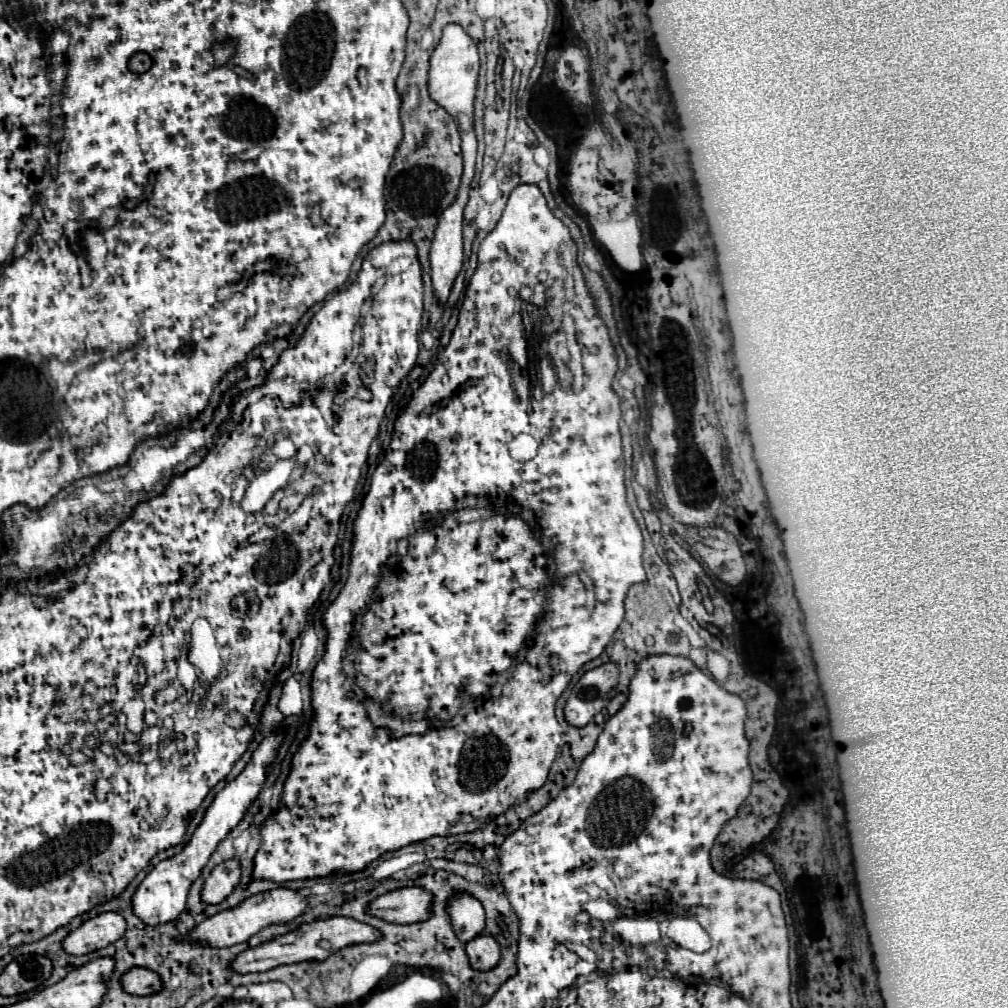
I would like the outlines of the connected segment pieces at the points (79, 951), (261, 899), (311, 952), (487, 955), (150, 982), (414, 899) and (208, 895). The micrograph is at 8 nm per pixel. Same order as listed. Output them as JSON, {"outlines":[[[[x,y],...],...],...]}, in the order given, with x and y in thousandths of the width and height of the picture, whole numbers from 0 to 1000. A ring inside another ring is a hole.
{"outlines":[[[[99,906],[69,924],[62,934],[62,941],[69,947],[85,947],[117,934],[125,924],[125,914],[119,906]]],[[[274,880],[264,886],[256,886],[234,898],[232,902],[224,902],[220,906],[214,906],[212,910],[206,910],[200,914],[200,918],[194,918],[188,926],[185,926],[185,934],[196,934],[200,938],[208,939],[228,939],[234,936],[246,934],[252,926],[256,926],[260,920],[270,916],[286,916],[304,902],[304,892],[288,882]]],[[[327,910],[327,912],[313,912],[310,916],[300,916],[296,922],[274,930],[272,934],[264,934],[252,941],[244,941],[244,945],[236,945],[236,949],[232,951],[230,961],[234,965],[258,965],[258,963],[268,963],[276,957],[284,957],[284,955],[298,955],[298,953],[319,953],[325,947],[329,947],[331,943],[343,939],[343,938],[351,938],[351,936],[367,936],[375,932],[375,924],[367,918],[355,916],[347,910]],[[317,934],[325,934],[325,941],[317,938]]],[[[478,926],[462,936],[462,945],[466,949],[466,957],[470,961],[488,961],[496,951],[496,938],[490,934],[490,930]]],[[[131,959],[121,967],[121,981],[131,987],[151,987],[161,981],[161,975],[153,963]]],[[[417,880],[385,884],[363,900],[363,906],[387,916],[415,916],[427,908],[429,888]]],[[[226,852],[210,862],[200,880],[200,894],[206,898],[220,896],[238,874],[238,856],[234,852]]]]}

